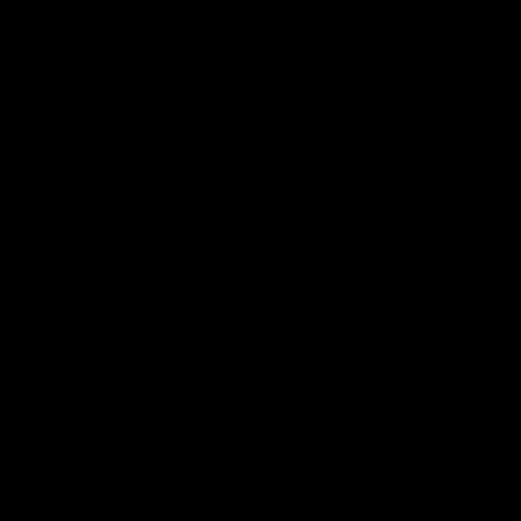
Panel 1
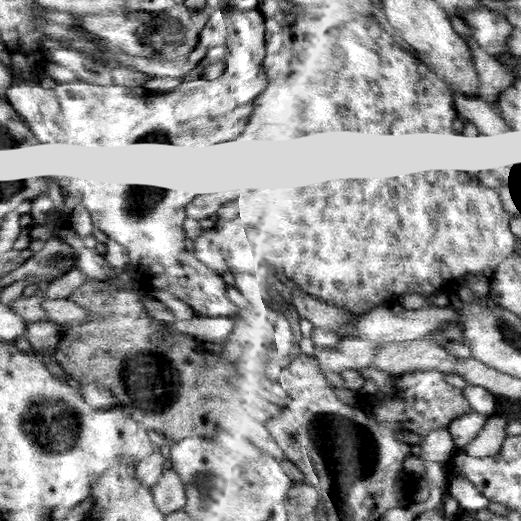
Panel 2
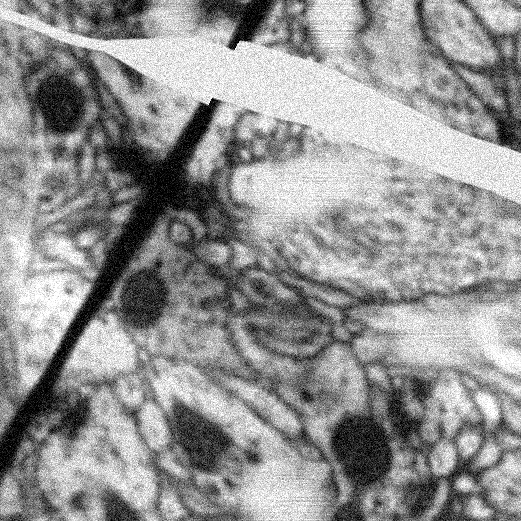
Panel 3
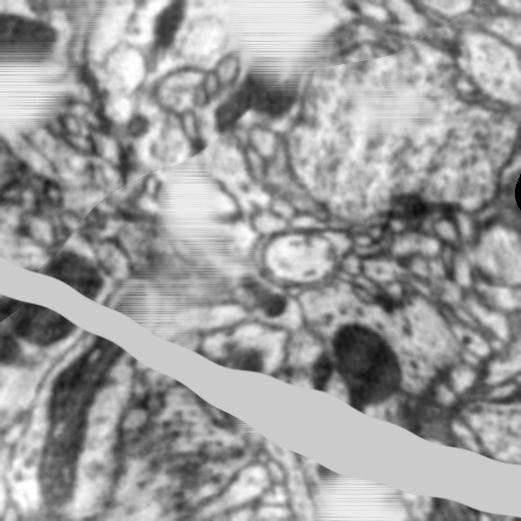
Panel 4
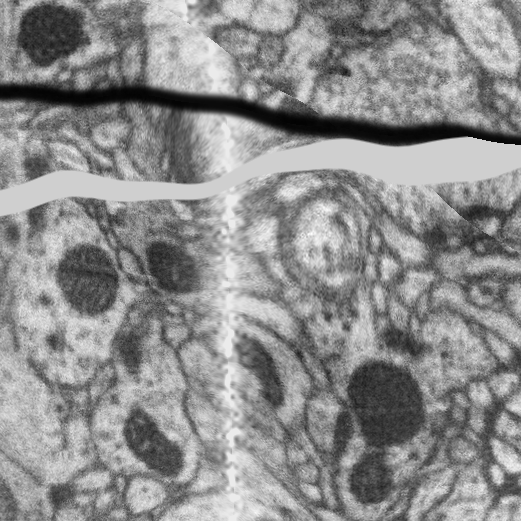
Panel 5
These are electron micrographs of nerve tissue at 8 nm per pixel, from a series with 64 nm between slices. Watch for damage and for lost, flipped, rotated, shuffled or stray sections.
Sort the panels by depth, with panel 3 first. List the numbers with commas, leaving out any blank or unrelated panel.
3, 2, 5, 4

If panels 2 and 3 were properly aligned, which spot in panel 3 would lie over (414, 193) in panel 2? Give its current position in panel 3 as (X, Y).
(443, 220)

